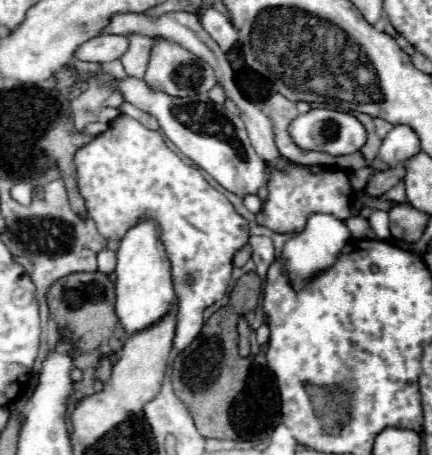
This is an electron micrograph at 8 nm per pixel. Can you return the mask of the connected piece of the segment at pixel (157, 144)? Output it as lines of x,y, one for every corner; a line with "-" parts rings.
120,114
110,122
106,132
78,150
78,190
104,238
120,240
142,216
150,216
160,224
160,238
172,262
174,292
178,298
174,346
184,350
202,330
204,308
226,294
232,256
248,242
248,222
222,192
206,182
212,176
184,156
162,128
160,131
165,139
160,132
148,130
138,120

